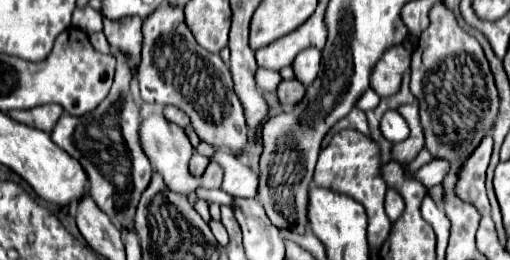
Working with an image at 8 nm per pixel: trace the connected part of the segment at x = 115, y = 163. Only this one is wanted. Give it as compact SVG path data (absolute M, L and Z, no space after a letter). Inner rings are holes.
M116 50L114 56L118 64L108 98L104 98L104 102L100 102L96 110L82 114L80 118L62 114L50 138L56 146L66 150L80 164L84 164L84 172L88 174L88 194L94 198L98 208L106 212L108 218L118 228L132 228L140 194L144 192L144 188L152 178L152 166L138 138L142 104L134 102L134 88L132 88L134 74L128 66L128 58L124 52ZM120 178L126 180L124 186L118 184Z

